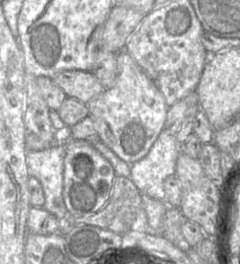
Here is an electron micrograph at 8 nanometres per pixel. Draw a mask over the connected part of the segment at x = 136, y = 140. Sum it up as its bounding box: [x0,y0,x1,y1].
[88,50,167,164]

